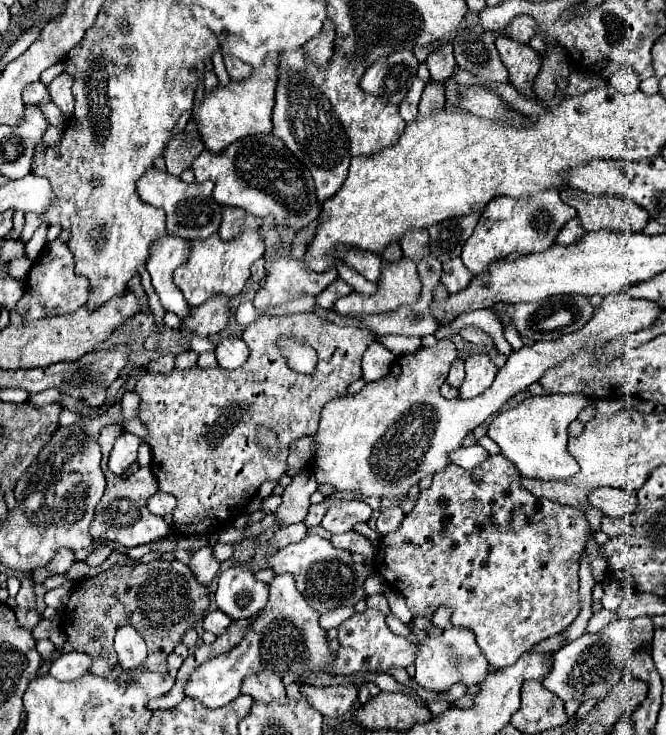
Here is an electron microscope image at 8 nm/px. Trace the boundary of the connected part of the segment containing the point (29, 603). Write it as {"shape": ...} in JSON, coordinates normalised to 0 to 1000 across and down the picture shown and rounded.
{"shape":[[[38,780],[32,788],[32,804],[26,807],[26,826],[29,829],[53,829],[53,807],[50,807],[50,790],[47,780]]]}

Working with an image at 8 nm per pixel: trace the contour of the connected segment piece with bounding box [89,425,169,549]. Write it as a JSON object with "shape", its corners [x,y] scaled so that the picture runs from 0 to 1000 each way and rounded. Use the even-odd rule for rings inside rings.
{"shape":[[[164,578],[155,581],[149,589],[149,605],[152,605],[152,638],[158,644],[161,652],[161,663],[158,663],[158,673],[152,676],[152,682],[143,690],[143,703],[134,714],[134,728],[140,733],[164,733],[164,736],[176,736],[185,744],[206,744],[206,741],[218,741],[227,736],[236,736],[242,731],[254,728],[254,714],[251,709],[245,709],[242,703],[233,703],[230,698],[221,695],[221,679],[236,668],[236,652],[230,649],[224,635],[215,635],[212,644],[188,644],[188,646],[173,646],[164,641],[161,627],[164,627],[164,616],[170,611],[173,597],[185,589],[185,584],[179,578]]]}

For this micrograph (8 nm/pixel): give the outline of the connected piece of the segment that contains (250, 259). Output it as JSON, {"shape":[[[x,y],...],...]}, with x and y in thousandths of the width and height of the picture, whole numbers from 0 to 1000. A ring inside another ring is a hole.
{"shape":[[[365,314],[350,328],[335,328],[326,317],[317,320],[308,328],[290,328],[287,331],[287,347],[284,352],[263,366],[263,388],[278,401],[281,412],[287,418],[296,418],[317,407],[320,401],[341,401],[353,404],[365,396],[368,382],[374,380],[377,361],[398,344],[395,325],[383,314]]]}

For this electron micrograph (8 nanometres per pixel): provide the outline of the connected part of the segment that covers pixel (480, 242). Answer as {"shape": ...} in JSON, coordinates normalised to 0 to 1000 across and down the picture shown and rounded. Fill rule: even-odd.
{"shape":[[[818,257],[797,271],[770,271],[770,268],[743,268],[719,295],[719,303],[710,320],[701,325],[692,355],[707,369],[707,374],[722,374],[734,366],[740,355],[755,352],[767,344],[797,347],[812,344],[833,333],[833,322],[842,314],[845,303],[863,295],[860,282],[842,273],[836,257]]]}

